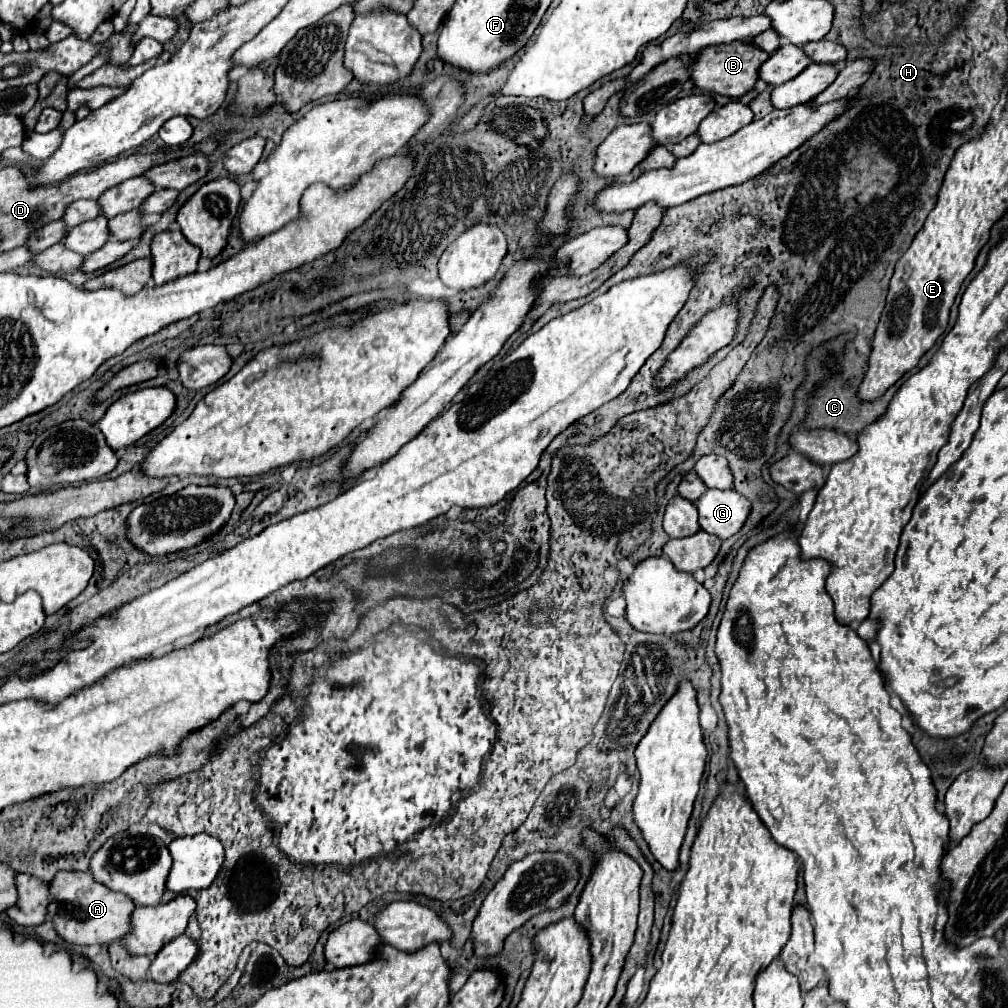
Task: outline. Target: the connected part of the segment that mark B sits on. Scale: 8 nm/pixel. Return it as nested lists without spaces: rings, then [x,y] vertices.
[[[732,42],[732,44],[718,44],[718,46],[708,46],[704,48],[694,66],[692,66],[692,82],[704,90],[704,92],[714,92],[730,98],[740,98],[746,92],[750,92],[758,80],[758,70],[764,60],[768,60],[770,54],[760,50],[758,46],[752,46],[752,42]]]

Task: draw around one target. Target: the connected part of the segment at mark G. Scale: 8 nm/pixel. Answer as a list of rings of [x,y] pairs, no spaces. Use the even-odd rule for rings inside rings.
[[[708,490],[696,500],[700,526],[722,540],[740,532],[750,514],[750,502],[736,490]]]

